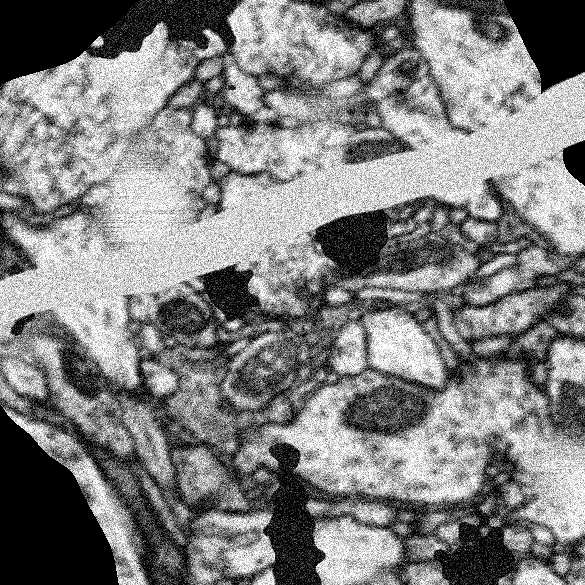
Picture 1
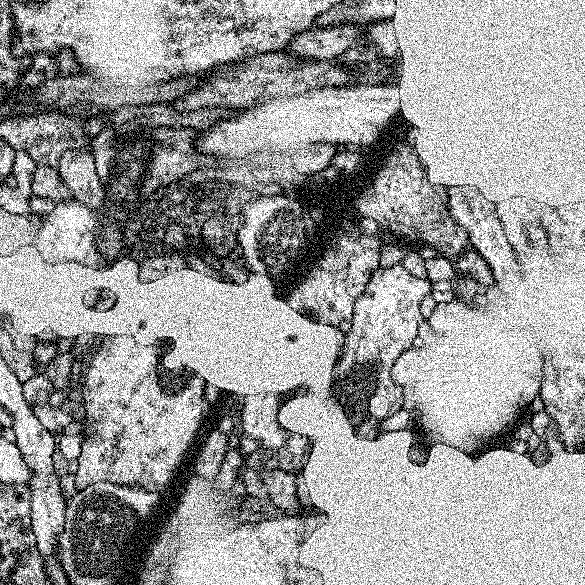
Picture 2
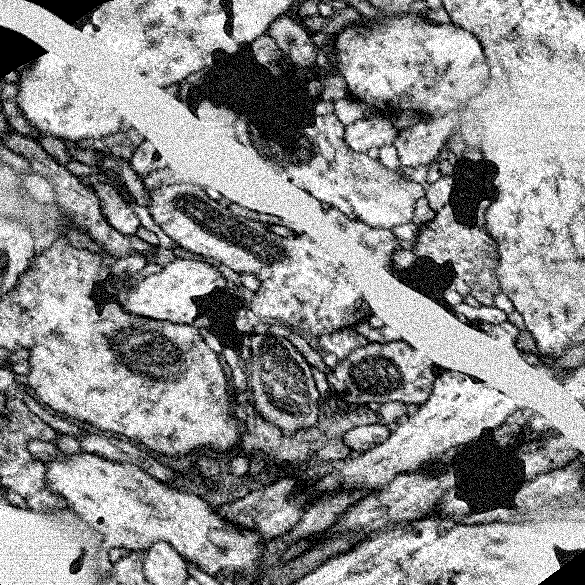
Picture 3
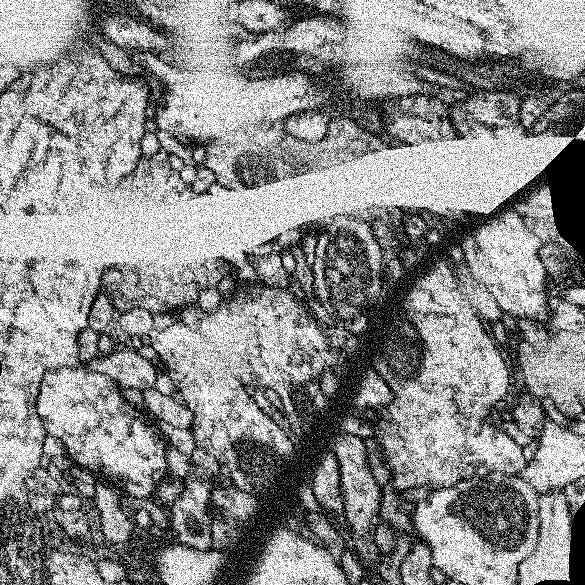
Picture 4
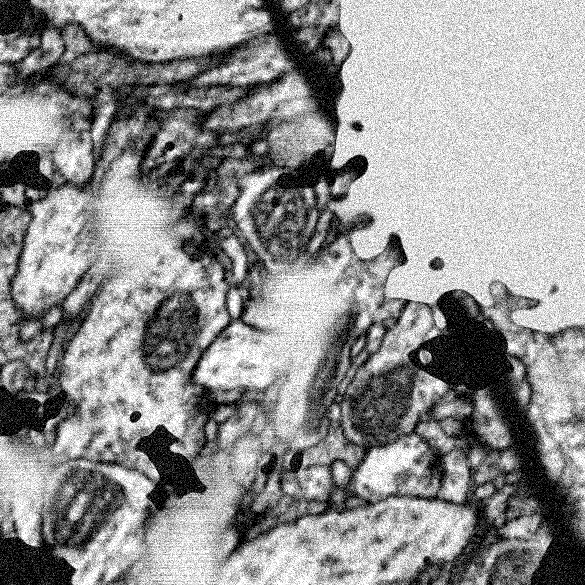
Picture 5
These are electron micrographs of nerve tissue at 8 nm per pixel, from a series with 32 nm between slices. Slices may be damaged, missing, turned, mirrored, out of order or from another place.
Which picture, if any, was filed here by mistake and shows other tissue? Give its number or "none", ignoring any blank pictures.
none

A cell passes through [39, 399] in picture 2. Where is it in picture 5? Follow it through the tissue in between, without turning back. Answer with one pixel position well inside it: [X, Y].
[15, 374]

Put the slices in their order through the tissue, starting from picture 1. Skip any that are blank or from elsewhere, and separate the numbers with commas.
1, 4, 3, 5, 2

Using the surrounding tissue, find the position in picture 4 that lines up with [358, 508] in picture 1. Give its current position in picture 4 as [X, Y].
[470, 284]

